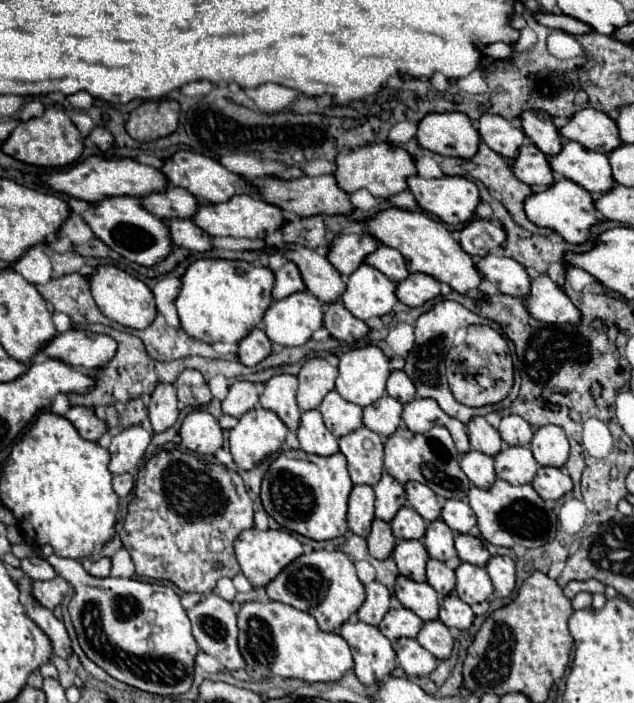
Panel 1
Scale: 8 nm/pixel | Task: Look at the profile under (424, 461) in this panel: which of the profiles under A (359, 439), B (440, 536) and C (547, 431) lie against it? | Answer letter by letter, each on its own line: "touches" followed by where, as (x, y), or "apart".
A: touches (383, 454)
B: apart
C: apart

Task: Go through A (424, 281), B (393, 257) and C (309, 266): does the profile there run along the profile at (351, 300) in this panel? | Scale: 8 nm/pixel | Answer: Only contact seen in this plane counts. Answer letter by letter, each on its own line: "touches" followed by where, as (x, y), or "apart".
A: touches (395, 292)
B: touches (380, 271)
C: touches (344, 288)

